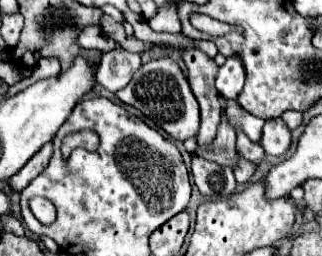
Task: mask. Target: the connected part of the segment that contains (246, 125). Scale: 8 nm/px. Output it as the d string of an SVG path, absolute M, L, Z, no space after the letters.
M225 99L225 117L231 123L231 127L243 131L251 141L259 143L261 139L261 129L263 129L263 119L249 115L249 111L245 111L237 101Z

